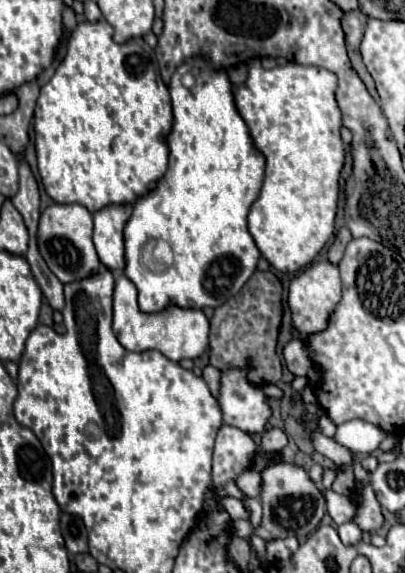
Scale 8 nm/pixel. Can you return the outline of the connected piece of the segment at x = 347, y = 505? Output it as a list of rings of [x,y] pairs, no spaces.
[[[326,469],[324,471],[324,481],[322,481],[322,487],[324,487],[324,493],[328,497],[328,513],[330,517],[336,521],[336,525],[342,525],[346,521],[352,521],[354,515],[356,515],[357,505],[351,496],[338,494],[332,491],[332,481],[336,477],[336,471],[330,471]]]

